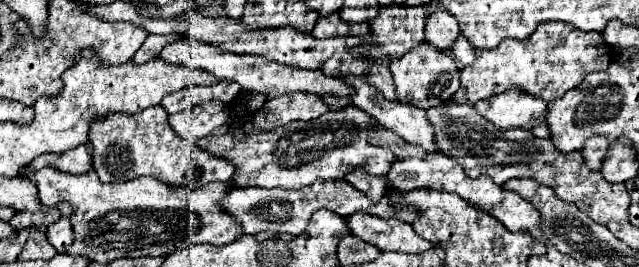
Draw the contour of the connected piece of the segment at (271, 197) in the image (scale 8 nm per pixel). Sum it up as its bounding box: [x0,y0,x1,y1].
[219,180,419,236]

